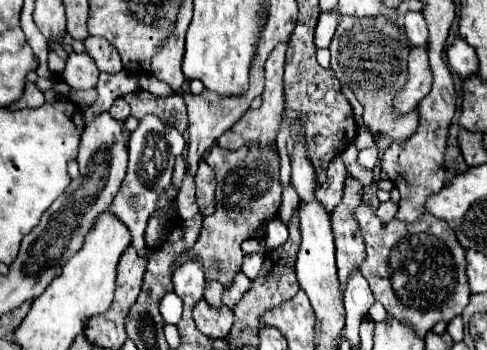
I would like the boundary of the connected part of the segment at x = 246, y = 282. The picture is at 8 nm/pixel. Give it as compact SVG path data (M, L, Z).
M242 272L240 274L236 274L236 278L234 278L234 282L228 286L228 288L224 288L224 294L222 294L222 302L226 304L226 306L236 306L236 302L242 298L242 294L248 290L248 286L252 284L252 280L250 278L246 278Z

